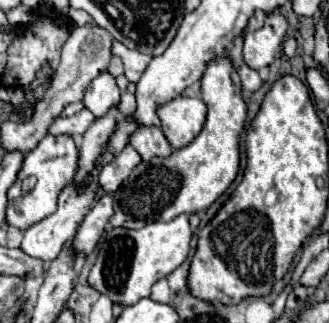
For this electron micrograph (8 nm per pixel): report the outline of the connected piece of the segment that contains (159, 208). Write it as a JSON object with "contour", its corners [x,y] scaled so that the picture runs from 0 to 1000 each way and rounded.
{"contour":[[[693,180],[644,192],[614,235],[614,310],[632,328],[632,365],[614,409],[565,458],[529,464],[511,489],[426,502],[383,570],[347,594],[347,669],[334,693],[407,706],[456,687],[517,687],[547,663],[602,663],[663,619],[723,539],[723,421],[748,372],[729,241]]]}

